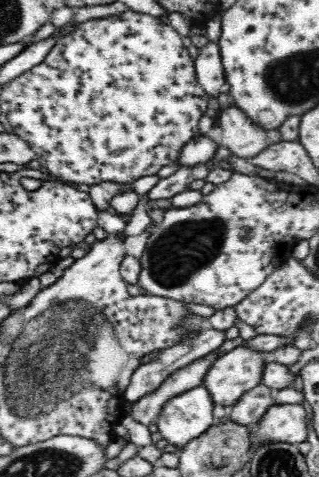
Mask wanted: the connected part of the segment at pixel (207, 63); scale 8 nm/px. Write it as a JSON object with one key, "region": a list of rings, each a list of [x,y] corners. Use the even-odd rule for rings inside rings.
{"region":[[[209,41],[204,48],[200,49],[199,57],[194,60],[194,67],[202,89],[210,98],[217,98],[221,94],[220,89],[226,84],[219,44]]]}

